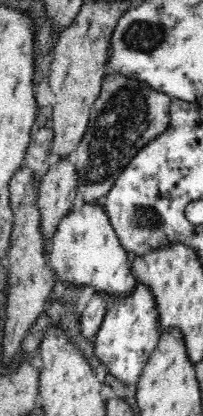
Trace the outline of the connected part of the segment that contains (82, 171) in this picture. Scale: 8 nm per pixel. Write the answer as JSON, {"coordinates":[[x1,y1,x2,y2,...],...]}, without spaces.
{"coordinates":[[107,73,105,75,100,94,91,107,90,120,84,137,74,152,68,156,78,171,78,186,76,188,78,200,83,200,84,204,104,202,104,197,114,186,118,175,128,162,138,154,138,150,144,148,146,144,152,142,156,136,160,136,168,128,171,99,170,96,152,89,140,79,120,73]]}

